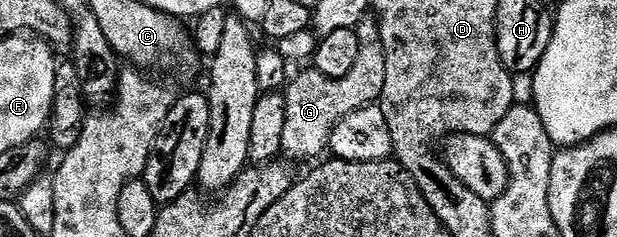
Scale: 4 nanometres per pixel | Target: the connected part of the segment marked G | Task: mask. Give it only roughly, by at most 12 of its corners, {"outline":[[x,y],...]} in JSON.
{"outline":[[374,18],[358,25],[357,65],[308,69],[285,88],[282,154],[315,159],[333,129],[385,89]]}

